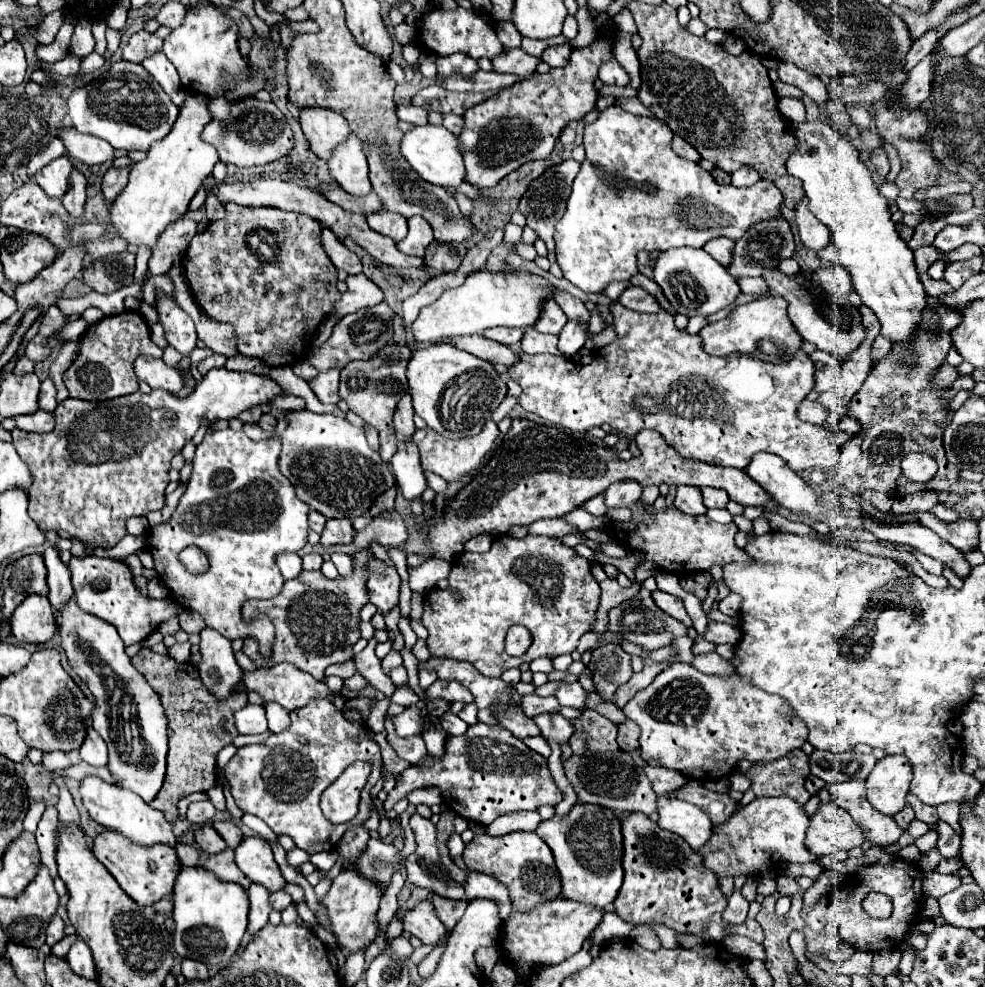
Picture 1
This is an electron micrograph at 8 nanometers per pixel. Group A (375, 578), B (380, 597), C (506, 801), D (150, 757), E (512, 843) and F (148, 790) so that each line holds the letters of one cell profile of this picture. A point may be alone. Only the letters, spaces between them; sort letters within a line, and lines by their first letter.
A B
C
D F
E

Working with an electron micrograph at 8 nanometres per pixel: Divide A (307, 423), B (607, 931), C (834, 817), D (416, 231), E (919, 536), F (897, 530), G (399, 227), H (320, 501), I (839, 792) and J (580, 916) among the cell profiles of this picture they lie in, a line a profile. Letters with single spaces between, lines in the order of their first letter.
A H
B
C
D
E F
G
I
J

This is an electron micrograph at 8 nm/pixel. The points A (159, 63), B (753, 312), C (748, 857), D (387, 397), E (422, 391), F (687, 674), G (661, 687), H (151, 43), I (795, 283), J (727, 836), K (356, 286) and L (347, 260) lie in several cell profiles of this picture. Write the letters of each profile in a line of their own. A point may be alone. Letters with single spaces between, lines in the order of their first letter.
A
B
C J
D
E
F G
H
I
K
L

